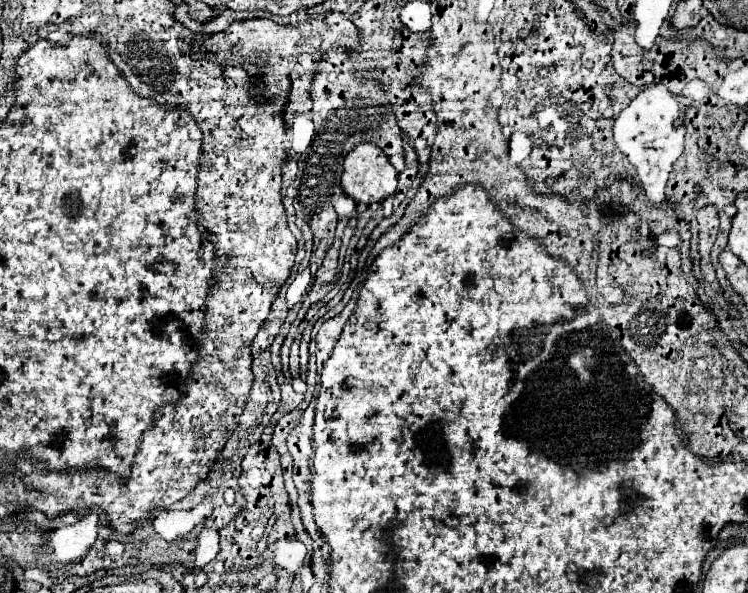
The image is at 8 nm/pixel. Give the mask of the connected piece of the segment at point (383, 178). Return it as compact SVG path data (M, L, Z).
M373 144L355 146L343 166L341 188L355 202L381 202L397 190L397 170L385 152Z

